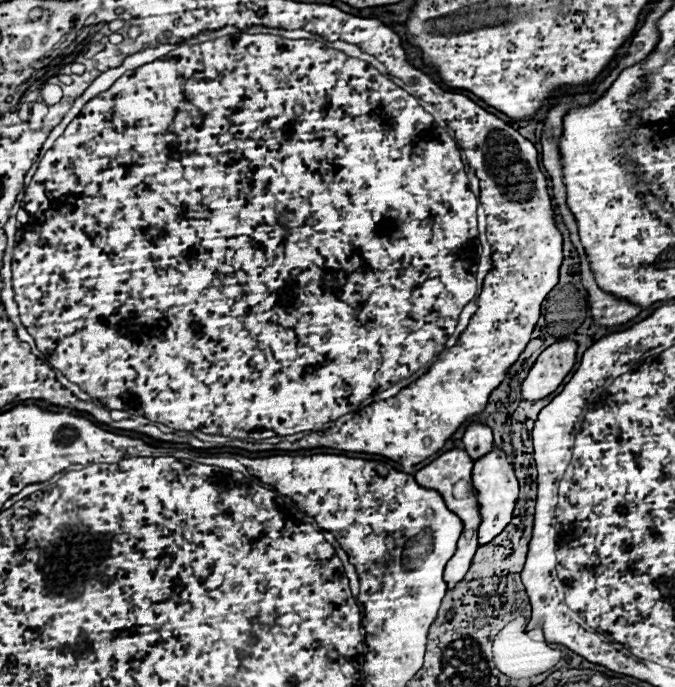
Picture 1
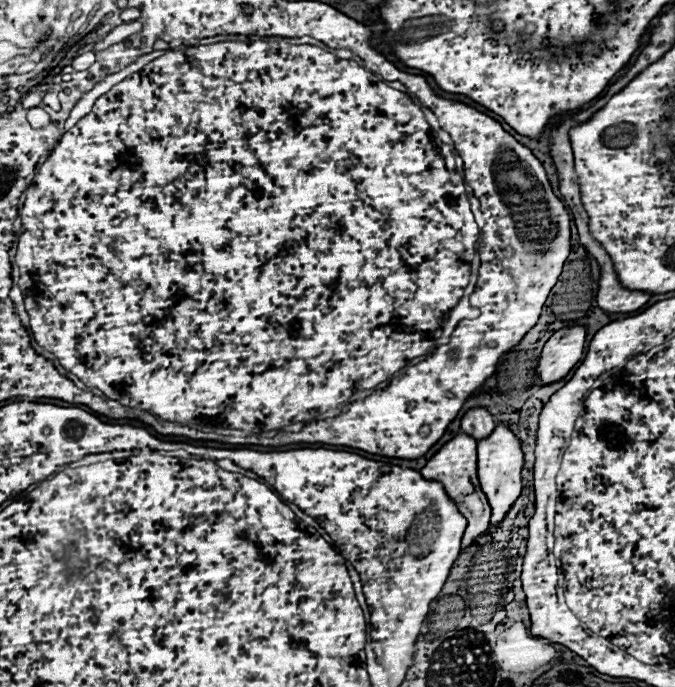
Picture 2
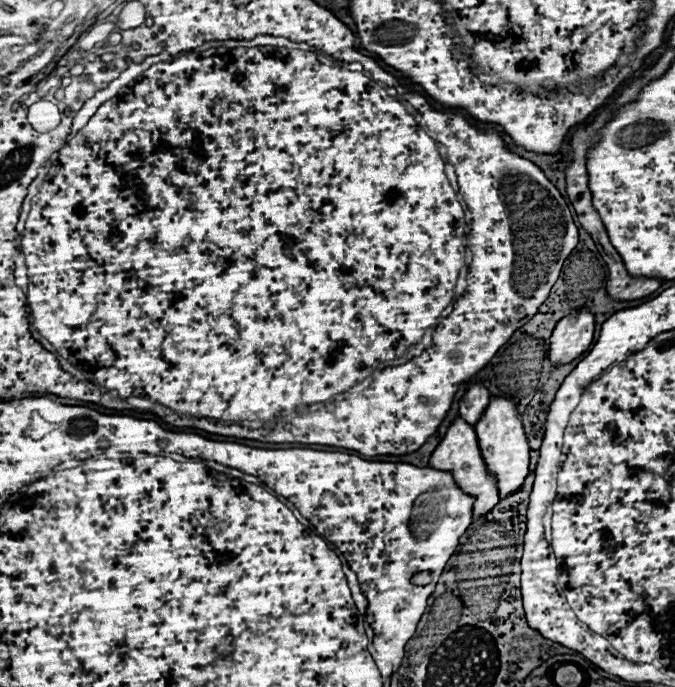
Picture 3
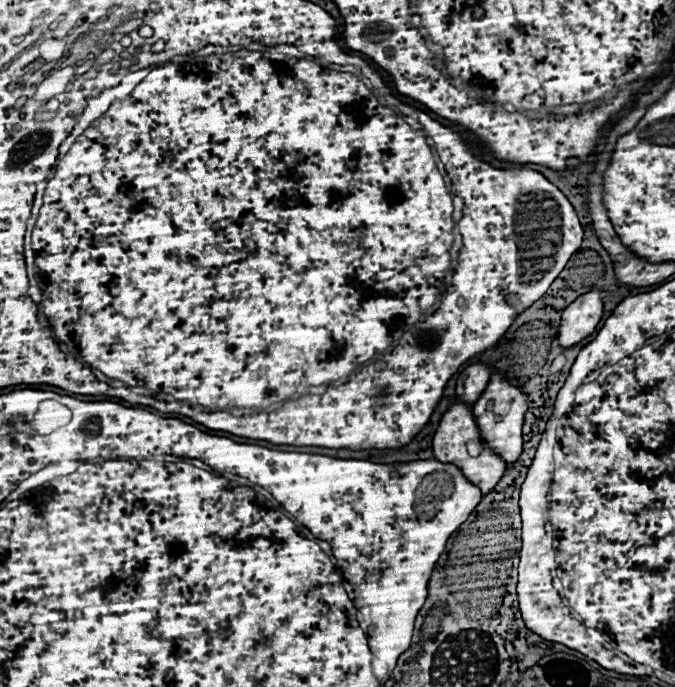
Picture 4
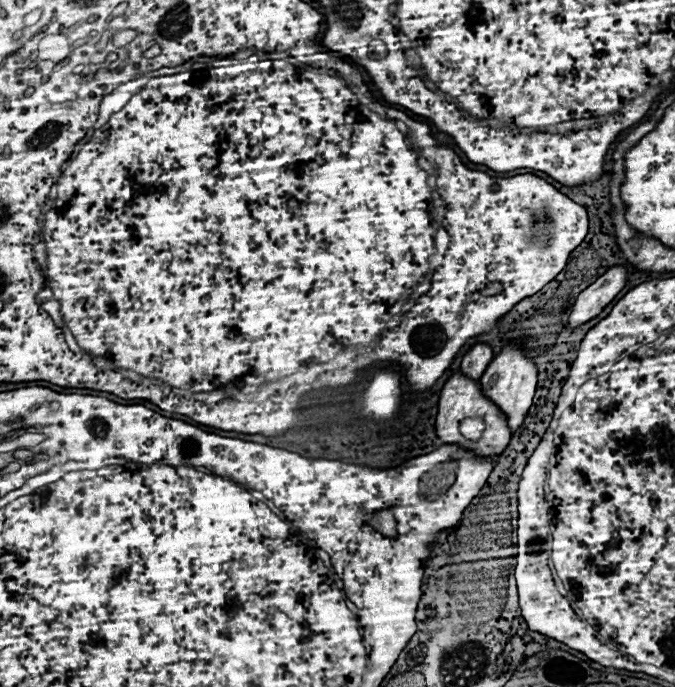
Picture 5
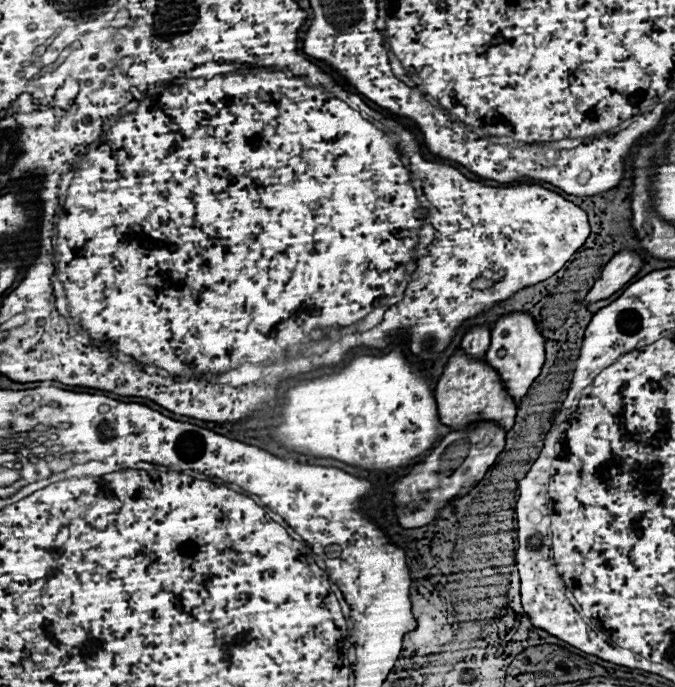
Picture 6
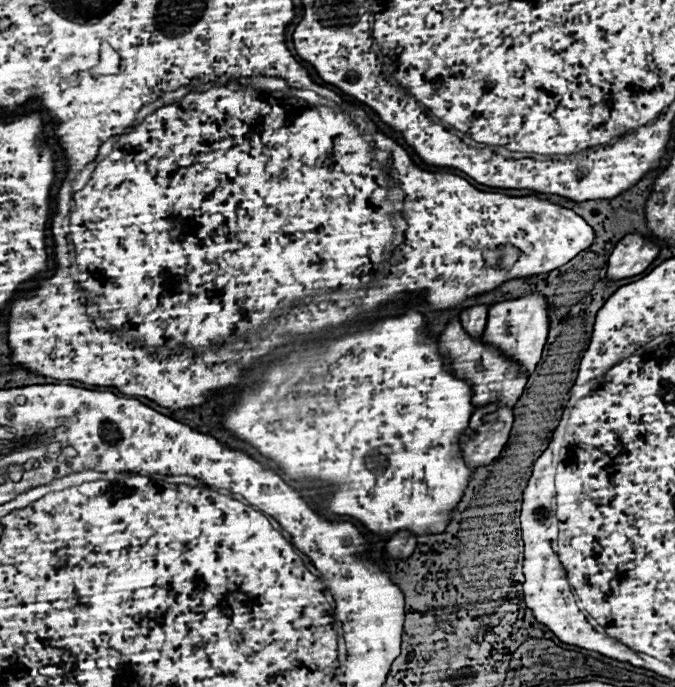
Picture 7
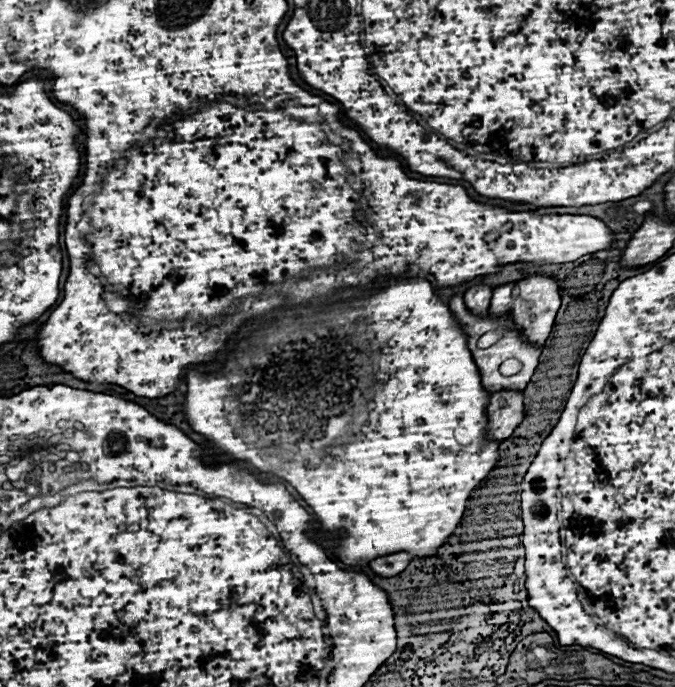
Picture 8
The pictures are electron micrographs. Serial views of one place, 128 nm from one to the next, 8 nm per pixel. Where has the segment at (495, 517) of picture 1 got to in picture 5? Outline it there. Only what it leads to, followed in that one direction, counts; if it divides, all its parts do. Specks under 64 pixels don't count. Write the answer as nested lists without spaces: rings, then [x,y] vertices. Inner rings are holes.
[[[510,344],[506,348],[502,348],[498,352],[498,356],[488,364],[486,372],[482,374],[480,378],[480,388],[482,388],[482,394],[486,394],[486,398],[498,406],[498,410],[506,416],[506,422],[510,426],[510,432],[514,434],[530,406],[532,406],[532,398],[534,398],[534,390],[536,390],[536,364],[524,356],[524,350],[516,344]]]

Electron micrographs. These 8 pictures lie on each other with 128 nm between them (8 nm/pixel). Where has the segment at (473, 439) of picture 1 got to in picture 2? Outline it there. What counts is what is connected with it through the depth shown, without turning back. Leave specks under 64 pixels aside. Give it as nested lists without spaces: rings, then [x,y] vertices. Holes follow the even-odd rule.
[[[472,408],[462,418],[462,432],[472,436],[476,442],[486,440],[496,428],[496,422],[486,408]]]

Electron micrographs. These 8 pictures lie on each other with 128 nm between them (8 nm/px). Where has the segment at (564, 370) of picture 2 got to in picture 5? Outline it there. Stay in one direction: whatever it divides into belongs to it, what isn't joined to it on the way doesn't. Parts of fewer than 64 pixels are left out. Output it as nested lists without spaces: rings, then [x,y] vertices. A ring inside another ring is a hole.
[[[614,266],[604,276],[600,276],[594,284],[590,284],[584,292],[580,292],[574,306],[570,308],[568,328],[574,330],[586,324],[588,320],[596,318],[612,302],[612,298],[622,290],[624,282],[626,282],[626,268]]]

